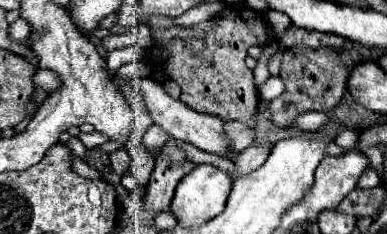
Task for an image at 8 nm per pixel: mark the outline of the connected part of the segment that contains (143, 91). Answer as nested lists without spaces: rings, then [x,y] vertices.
[[[153,77],[137,79],[137,89],[139,89],[139,95],[141,95],[149,115],[153,117],[153,121],[159,127],[163,127],[171,137],[175,137],[179,141],[193,143],[195,147],[199,147],[207,153],[215,153],[215,155],[221,155],[221,157],[235,159],[235,153],[231,153],[231,149],[229,149],[229,141],[223,137],[223,121],[219,117],[213,117],[213,115],[207,115],[207,113],[197,113],[197,111],[189,109],[185,103],[175,101],[171,95],[167,95],[163,81],[157,81]]]

